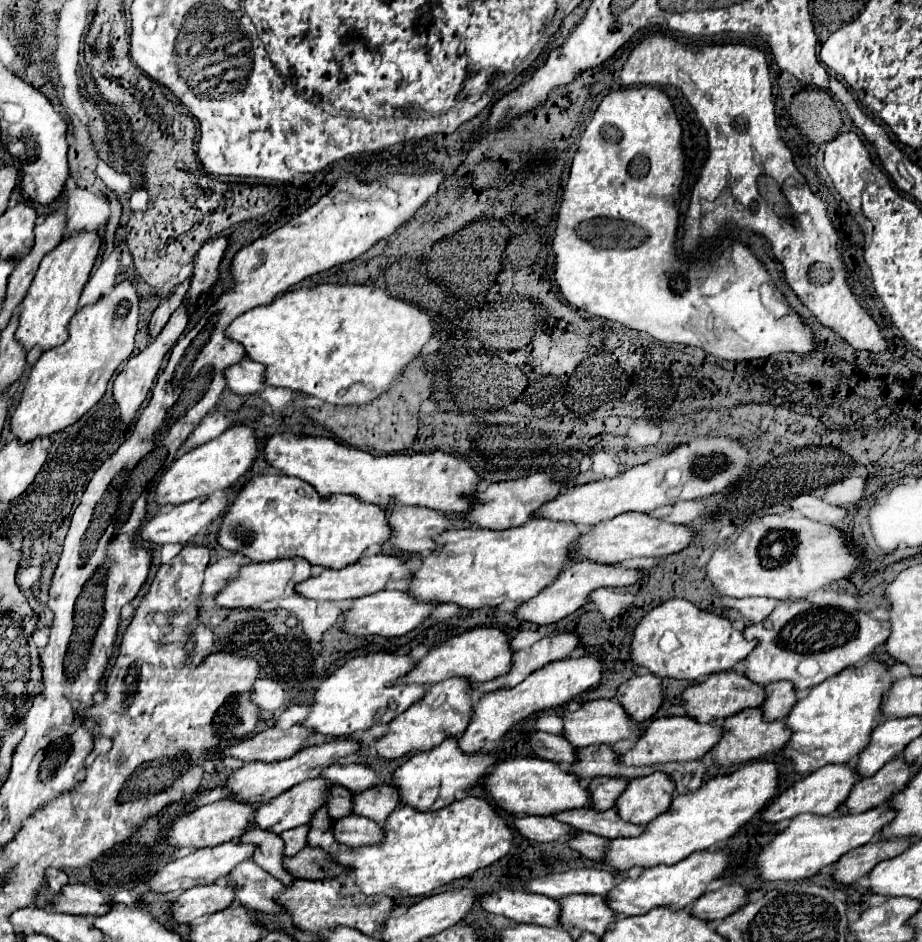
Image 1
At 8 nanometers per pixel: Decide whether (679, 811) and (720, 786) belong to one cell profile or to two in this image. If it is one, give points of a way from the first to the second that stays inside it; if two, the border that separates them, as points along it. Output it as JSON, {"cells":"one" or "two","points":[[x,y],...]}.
{"cells":"one","points":[[703,806]]}

